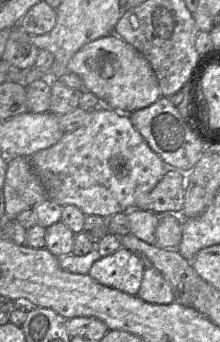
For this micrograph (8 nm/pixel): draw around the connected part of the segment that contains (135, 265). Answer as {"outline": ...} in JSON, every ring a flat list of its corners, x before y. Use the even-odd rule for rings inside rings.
{"outline":[[125,247,95,261,89,275,97,282,130,295,137,295,145,266]]}

